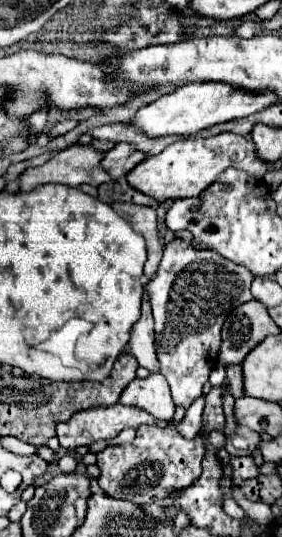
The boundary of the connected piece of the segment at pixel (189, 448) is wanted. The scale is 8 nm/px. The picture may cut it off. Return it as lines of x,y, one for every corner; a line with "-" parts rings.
213,387
209,395
205,395
203,431
191,441
183,439
179,433
175,433
175,429
143,425
137,429
137,437
131,443
105,447
101,453
97,453
97,467
101,469
99,475
101,489
115,499
125,499
133,503
151,503
155,499
165,499
167,495
175,493
181,487
193,485
201,477
201,459
207,447
203,435
207,431
225,427
225,413
221,403
225,391
229,391
229,387

